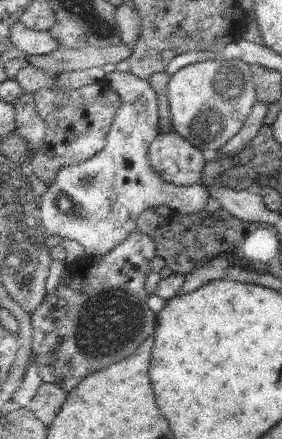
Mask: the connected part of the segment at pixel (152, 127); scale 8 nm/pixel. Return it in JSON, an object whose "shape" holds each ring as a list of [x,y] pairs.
{"shape":[[[118,71],[111,72],[110,74],[106,74],[107,80],[109,81],[109,86],[111,86],[111,90],[115,90],[119,94],[119,98],[121,98],[121,108],[115,114],[113,123],[111,124],[111,130],[109,130],[109,134],[107,134],[105,140],[105,148],[103,150],[99,150],[98,154],[95,156],[91,156],[89,160],[85,160],[81,162],[81,164],[75,164],[67,166],[66,168],[61,168],[59,170],[59,174],[57,174],[57,178],[55,178],[55,182],[49,186],[48,190],[41,196],[41,206],[37,209],[38,216],[41,220],[41,228],[42,232],[46,237],[49,236],[59,236],[63,241],[65,240],[77,240],[85,248],[86,254],[85,258],[89,260],[89,264],[91,264],[91,260],[99,260],[101,256],[105,256],[107,252],[111,252],[115,246],[119,246],[129,234],[131,234],[131,230],[136,229],[137,220],[139,216],[143,214],[143,212],[147,211],[147,208],[155,208],[157,209],[161,205],[167,205],[171,211],[175,210],[175,212],[179,212],[181,215],[187,214],[191,215],[194,213],[199,213],[204,211],[205,205],[209,202],[209,191],[203,184],[195,184],[195,186],[189,186],[187,188],[183,188],[183,186],[175,186],[175,184],[169,184],[165,182],[163,178],[155,170],[153,170],[153,166],[151,166],[151,162],[149,160],[150,156],[147,156],[150,150],[150,145],[153,140],[158,136],[158,99],[155,90],[151,87],[151,84],[147,80],[141,80],[137,76],[134,76],[130,73],[121,73]]]}

